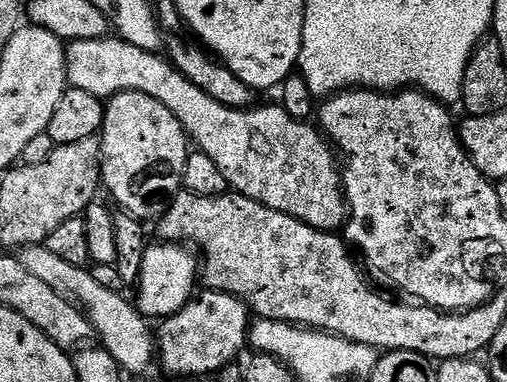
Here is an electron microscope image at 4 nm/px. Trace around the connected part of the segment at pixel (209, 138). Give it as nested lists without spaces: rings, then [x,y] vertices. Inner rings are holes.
[[[118,37],[77,41],[67,47],[67,82],[71,87],[81,89],[85,93],[93,93],[104,101],[122,91],[140,91],[161,101],[161,105],[165,105],[165,109],[169,109],[173,117],[181,121],[188,140],[198,150],[213,157],[213,161],[217,161],[217,169],[225,173],[228,188],[250,199],[256,199],[258,203],[264,203],[269,209],[277,209],[281,213],[292,215],[294,219],[300,219],[301,222],[319,231],[335,233],[344,226],[349,208],[347,200],[343,197],[341,163],[332,144],[314,126],[311,128],[310,122],[293,119],[279,105],[256,106],[254,109],[241,111],[221,105],[221,101],[213,101],[209,93],[201,93],[201,89],[197,89],[193,81],[186,79],[175,68],[174,63],[164,56],[163,60],[161,56],[162,54],[154,51],[137,49],[137,45],[129,45]]]

